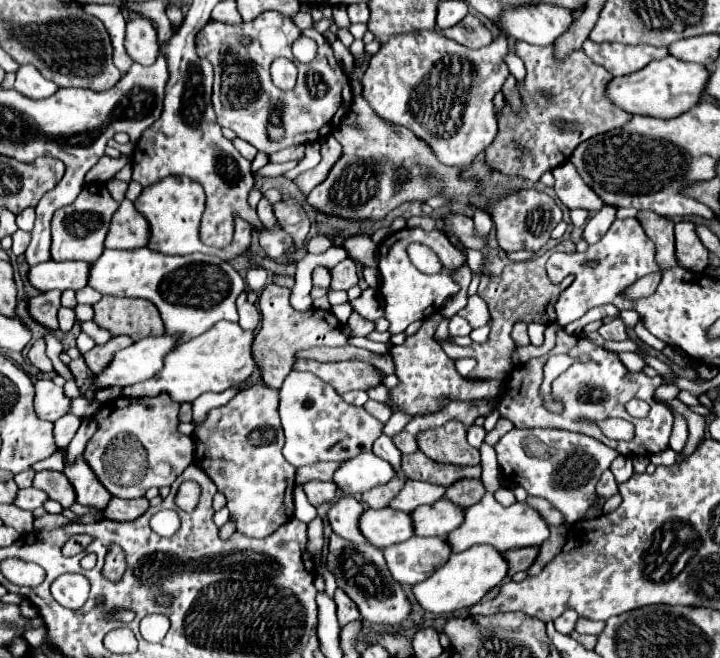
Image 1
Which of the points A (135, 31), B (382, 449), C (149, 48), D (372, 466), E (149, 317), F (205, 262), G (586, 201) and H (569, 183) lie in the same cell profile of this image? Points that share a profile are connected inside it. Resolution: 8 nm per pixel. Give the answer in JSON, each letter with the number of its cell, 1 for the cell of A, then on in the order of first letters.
{"A":1,"B":2,"C":1,"D":3,"E":4,"F":5,"G":6,"H":6}

